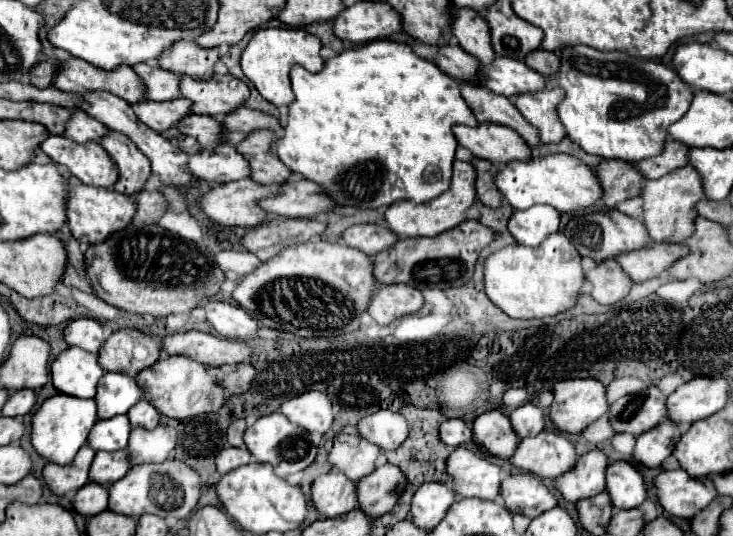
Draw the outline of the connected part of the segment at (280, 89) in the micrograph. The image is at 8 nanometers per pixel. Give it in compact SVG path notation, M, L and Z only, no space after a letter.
M262 28L258 30L248 46L242 52L240 58L242 72L246 78L256 86L256 90L272 104L276 106L288 106L294 96L290 92L290 66L302 64L308 72L318 72L324 66L324 60L320 58L320 40L306 30L300 28Z

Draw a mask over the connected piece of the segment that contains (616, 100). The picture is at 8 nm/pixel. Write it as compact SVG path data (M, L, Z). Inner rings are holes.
M562 46L560 66L554 74L546 76L546 84L564 90L564 100L558 104L558 118L566 128L566 136L576 142L584 152L596 154L606 160L638 162L662 152L666 140L664 128L678 122L690 108L692 88L676 76L676 72L654 60L636 58L628 52L600 52L590 46Z

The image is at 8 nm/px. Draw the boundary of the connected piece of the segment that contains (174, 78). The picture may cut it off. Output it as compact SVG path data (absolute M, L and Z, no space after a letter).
M136 64L132 70L140 76L146 86L146 100L174 100L180 98L178 82L180 76L150 64Z

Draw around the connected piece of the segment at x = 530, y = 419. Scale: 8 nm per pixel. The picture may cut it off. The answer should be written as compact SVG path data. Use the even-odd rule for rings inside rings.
M524 404L512 412L512 428L520 438L536 436L544 430L544 412L536 404Z

